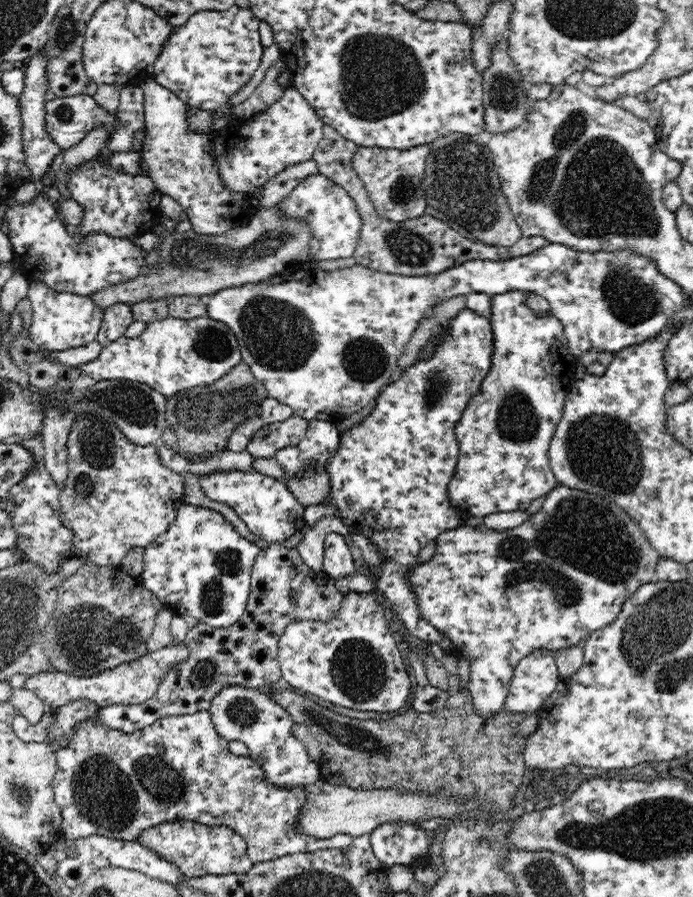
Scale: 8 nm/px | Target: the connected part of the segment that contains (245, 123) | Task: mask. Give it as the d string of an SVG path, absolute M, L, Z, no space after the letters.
M288 86L284 97L259 115L230 119L228 126L215 129L211 156L217 162L223 185L230 192L252 195L278 172L298 162L312 159L323 136L326 124L296 88Z

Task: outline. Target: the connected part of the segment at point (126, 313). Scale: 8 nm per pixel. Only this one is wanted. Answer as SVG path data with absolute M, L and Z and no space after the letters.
M116 303L104 309L104 320L100 326L100 332L95 342L102 347L116 342L118 338L124 337L126 328L134 322L131 306L128 304Z

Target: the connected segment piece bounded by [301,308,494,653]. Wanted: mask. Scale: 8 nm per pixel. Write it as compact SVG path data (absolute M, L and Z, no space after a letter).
M466 308L447 321L445 332L434 339L434 354L430 359L420 359L400 372L394 382L389 382L376 397L374 412L364 418L349 432L341 433L341 446L330 456L326 472L330 477L332 498L326 504L314 504L304 510L301 524L314 524L322 517L338 517L350 534L360 533L378 545L386 560L380 566L369 566L375 577L375 589L392 603L394 610L412 636L429 642L437 642L445 653L453 653L454 644L444 633L430 626L419 612L415 594L408 582L411 568L419 562L419 554L429 540L435 540L445 530L464 524L465 517L457 513L448 498L448 485L453 479L459 459L459 446L455 426L474 394L478 394L482 380L493 366L494 348L491 318L479 316Z

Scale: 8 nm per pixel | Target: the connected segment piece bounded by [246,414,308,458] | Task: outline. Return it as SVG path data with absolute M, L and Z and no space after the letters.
M294 414L286 420L262 427L253 435L246 446L246 451L254 458L275 458L278 450L288 446L298 446L302 438L305 438L308 421Z

